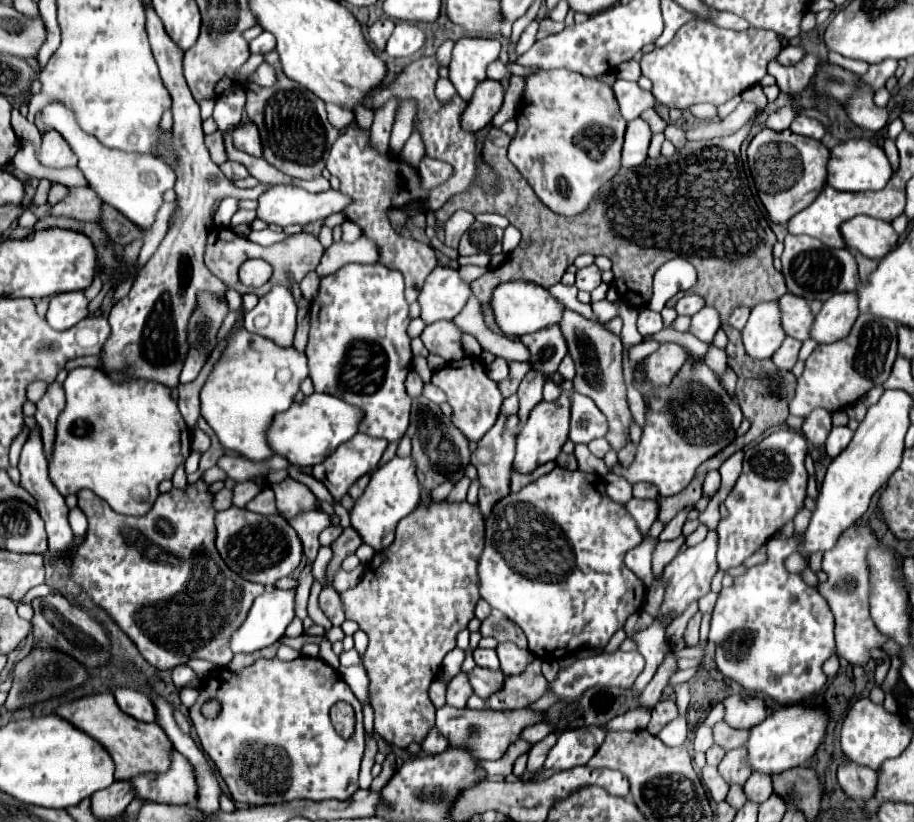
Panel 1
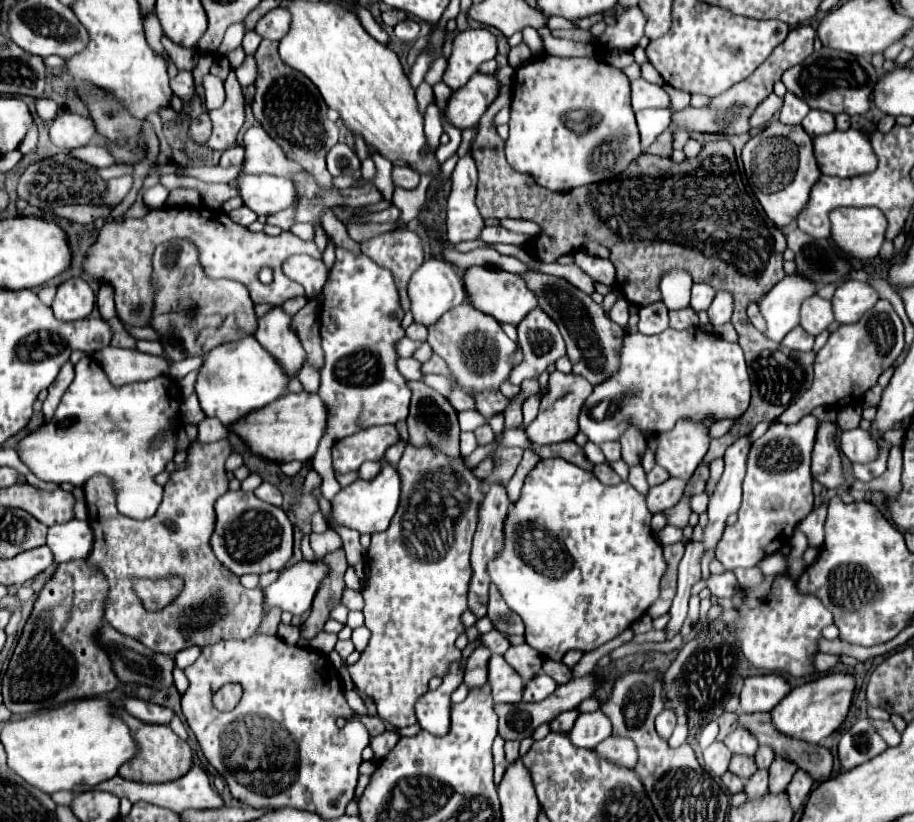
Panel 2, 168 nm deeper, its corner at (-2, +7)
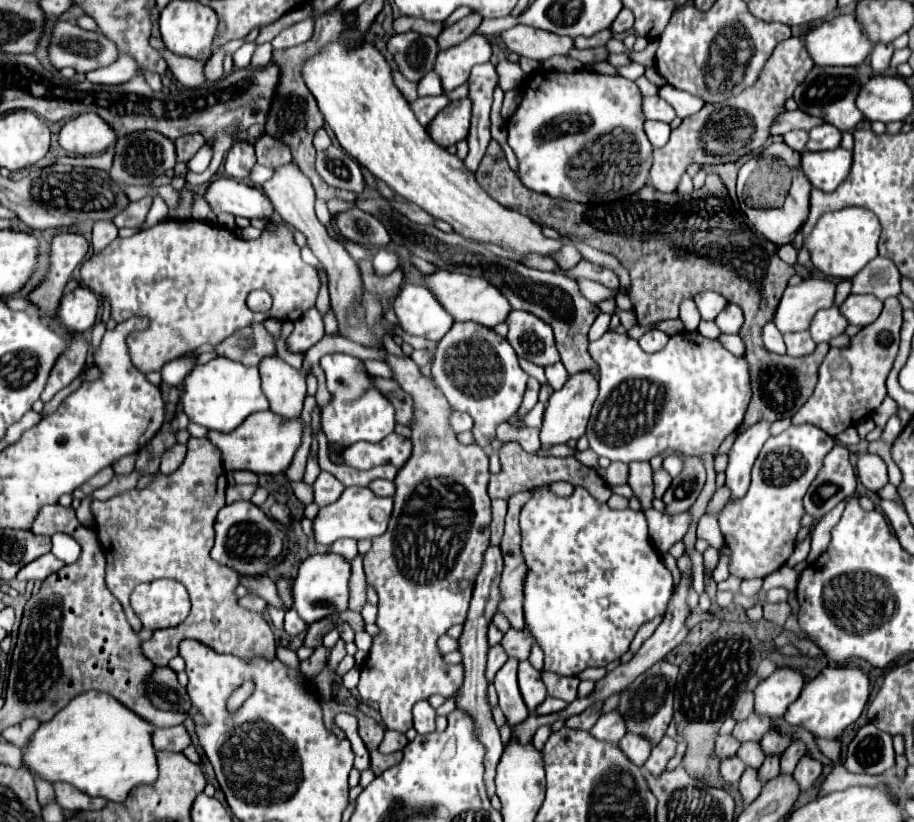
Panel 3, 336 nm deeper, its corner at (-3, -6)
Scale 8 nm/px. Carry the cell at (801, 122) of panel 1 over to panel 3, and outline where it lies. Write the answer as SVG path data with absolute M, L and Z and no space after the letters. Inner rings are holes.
M822 123L818 127L814 127L810 133L810 139L806 143L808 151L826 151L826 149L836 149L840 145L842 133L828 123Z

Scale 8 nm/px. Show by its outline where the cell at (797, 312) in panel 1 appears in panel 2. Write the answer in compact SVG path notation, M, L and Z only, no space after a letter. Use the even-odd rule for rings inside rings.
M817 294L807 298L801 306L801 326L817 336L821 334L829 324L833 322L833 308L831 308L831 300L819 298Z

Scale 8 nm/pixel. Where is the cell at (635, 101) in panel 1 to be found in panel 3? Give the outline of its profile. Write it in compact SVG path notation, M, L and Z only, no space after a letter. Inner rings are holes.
M658 95L644 97L642 99L642 111L644 111L644 117L646 119L656 119L656 121L664 121L664 123L670 123L676 117L672 105L668 105Z

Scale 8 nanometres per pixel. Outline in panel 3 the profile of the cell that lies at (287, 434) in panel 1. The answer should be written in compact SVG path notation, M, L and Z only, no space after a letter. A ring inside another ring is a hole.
M262 411L262 413L250 415L238 429L230 433L210 431L208 439L214 445L218 445L226 471L246 469L258 475L276 475L276 473L284 473L292 465L294 453L302 445L304 427L306 425L302 417L282 419L282 415L274 415L272 411Z

